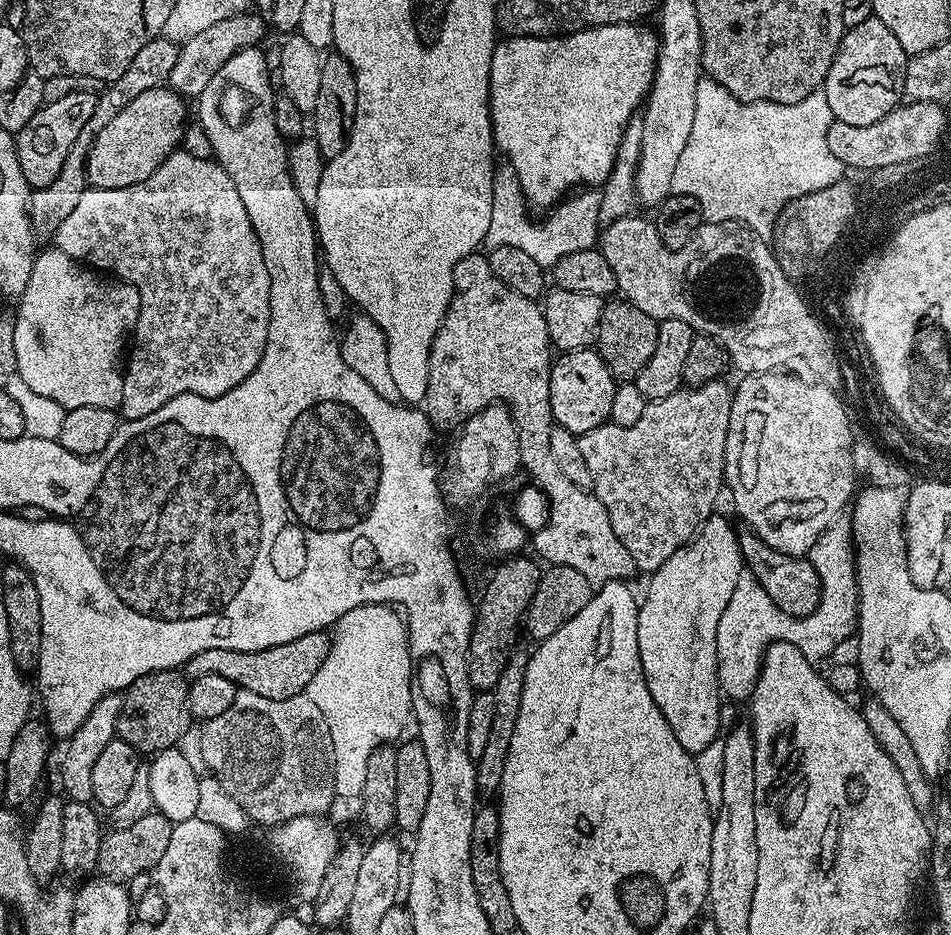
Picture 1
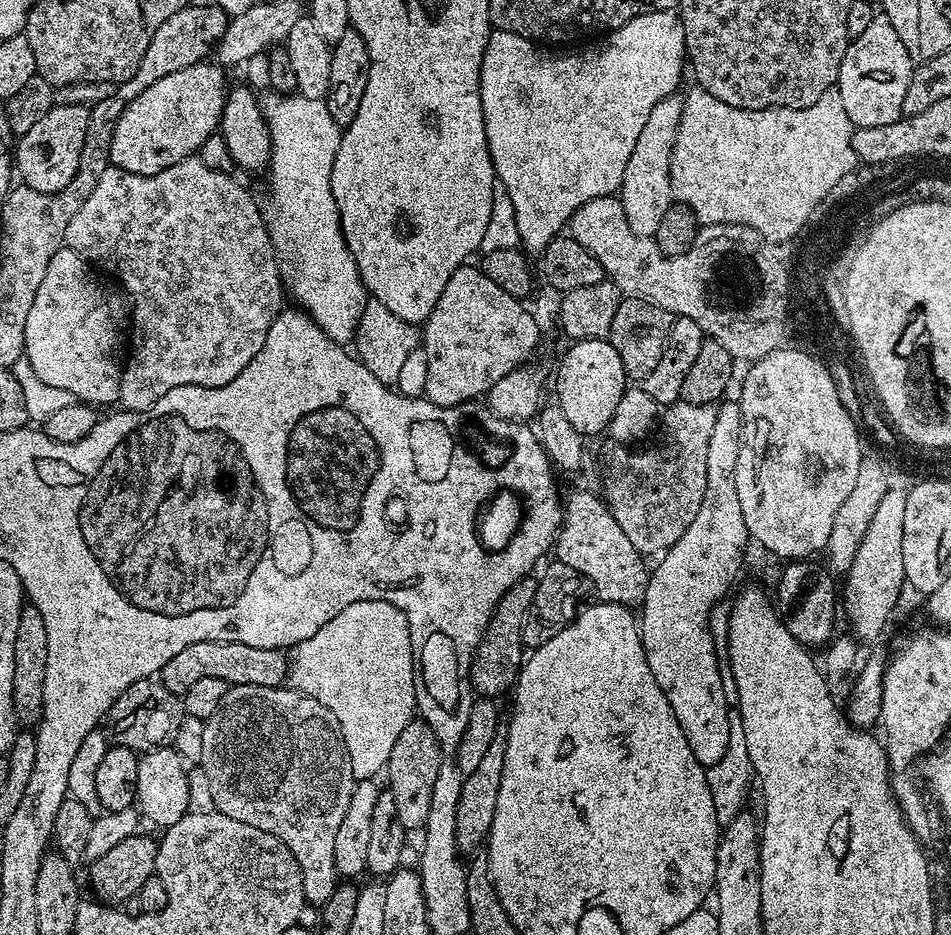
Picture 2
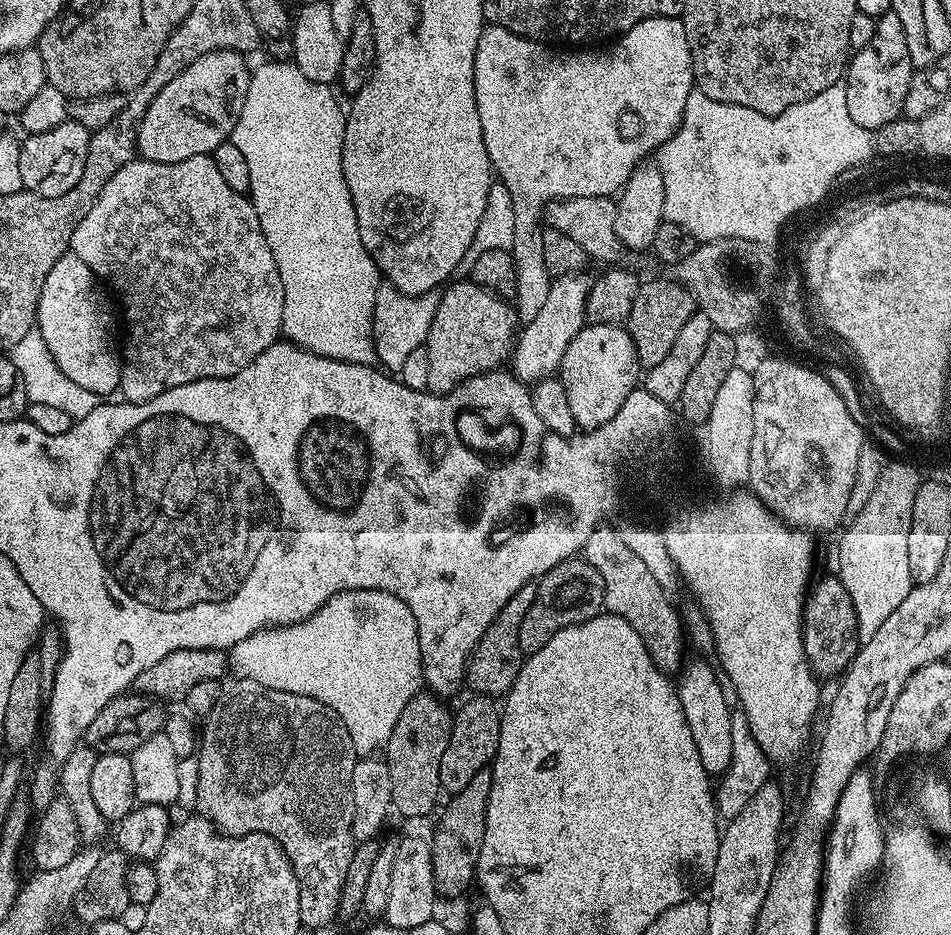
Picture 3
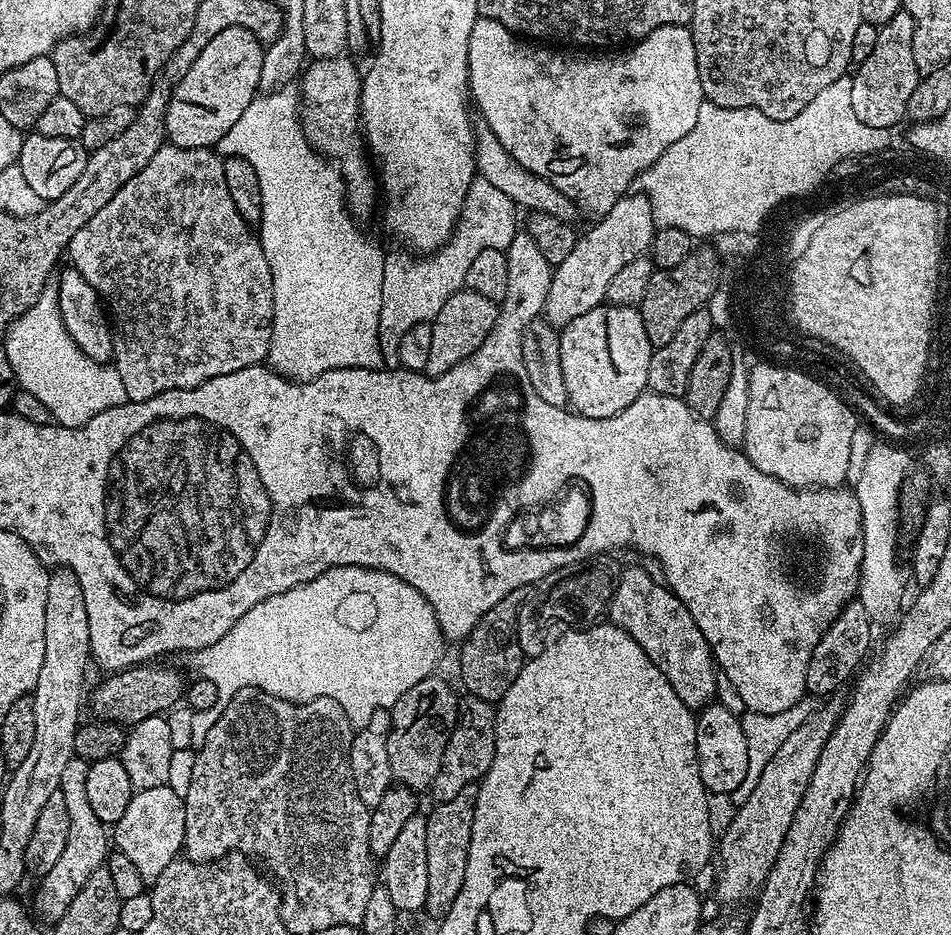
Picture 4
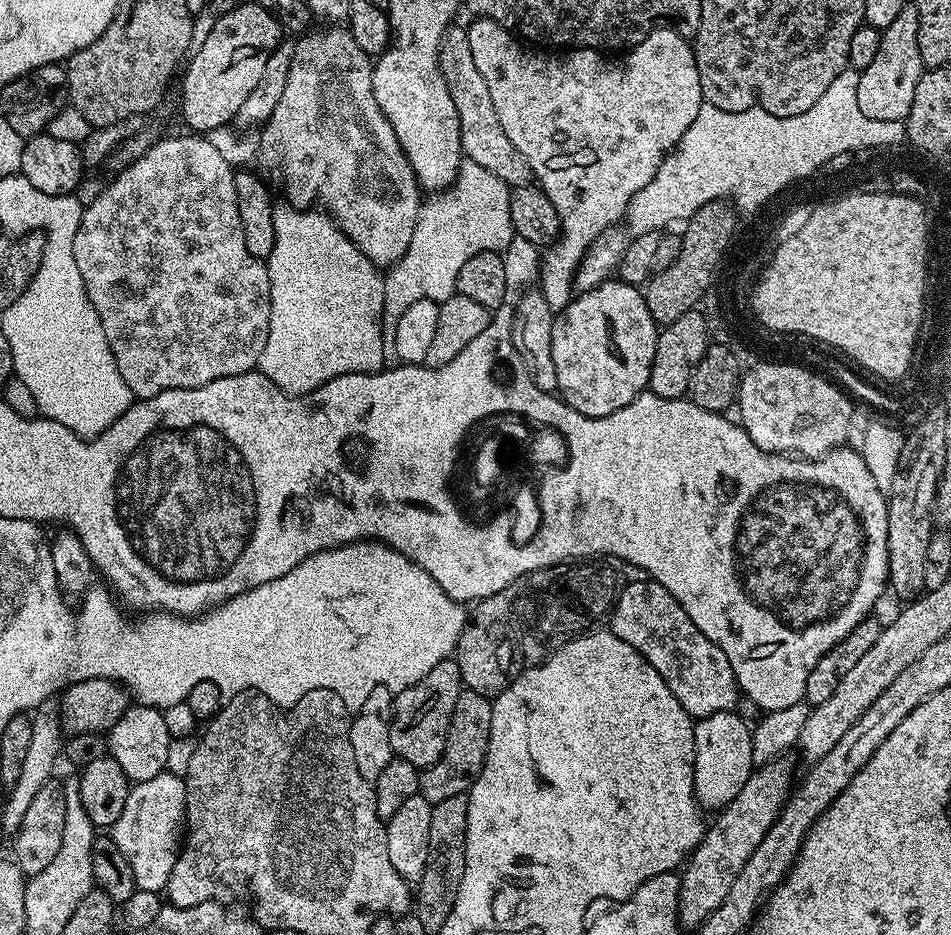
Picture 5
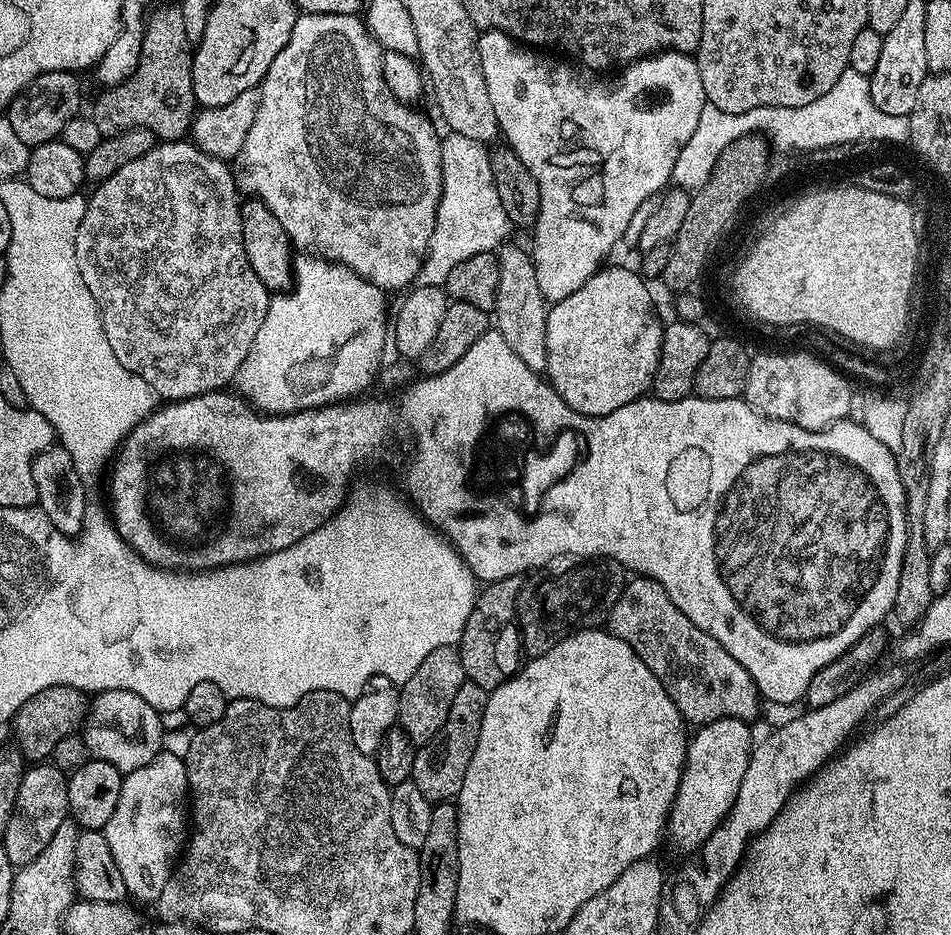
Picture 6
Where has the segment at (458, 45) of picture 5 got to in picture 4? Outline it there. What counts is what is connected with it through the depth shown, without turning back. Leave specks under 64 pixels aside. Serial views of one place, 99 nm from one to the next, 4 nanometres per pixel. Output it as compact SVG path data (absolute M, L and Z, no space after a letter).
M477 123L474 131L476 133L476 170L479 179L498 186L498 190L502 190L502 194L506 194L506 198L515 202L517 209L528 208L529 213L541 212L542 214L551 214L553 218L559 220L575 221L574 218L576 214L578 215L575 201L564 194L562 190L558 190L558 187L552 185L550 181L542 179L541 176L535 176L530 170L526 170L526 166L519 164L502 146L502 142L498 142L494 130L490 130L488 124Z

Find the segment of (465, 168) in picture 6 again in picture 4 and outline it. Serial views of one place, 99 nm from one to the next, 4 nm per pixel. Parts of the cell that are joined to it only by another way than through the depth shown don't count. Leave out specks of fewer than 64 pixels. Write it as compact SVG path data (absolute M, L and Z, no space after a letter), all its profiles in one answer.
M477 178L473 180L470 190L466 194L466 202L462 206L452 237L441 248L435 249L431 254L421 255L424 256L421 260L415 260L412 257L415 255L404 250L389 251L385 255L382 270L382 310L378 318L380 349L385 361L395 361L398 357L398 346L404 335L420 324L428 324L435 320L438 310L442 310L442 306L446 306L446 298L450 298L465 287L466 270L470 270L470 265L474 263L474 257L477 254L482 254L482 250L487 248L493 248L499 252L507 250L518 231L516 215L518 215L518 209L513 200L506 198L506 194L502 194L502 190L498 190L498 186Z

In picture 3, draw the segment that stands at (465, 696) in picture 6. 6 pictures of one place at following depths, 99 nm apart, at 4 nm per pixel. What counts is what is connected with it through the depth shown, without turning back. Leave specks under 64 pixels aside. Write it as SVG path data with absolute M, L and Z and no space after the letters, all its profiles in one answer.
M479 694L471 698L473 700L466 701L460 709L455 709L450 742L446 746L446 754L442 754L440 786L448 794L462 790L462 786L469 784L470 778L474 778L478 770L489 767L498 750L501 709L497 701Z

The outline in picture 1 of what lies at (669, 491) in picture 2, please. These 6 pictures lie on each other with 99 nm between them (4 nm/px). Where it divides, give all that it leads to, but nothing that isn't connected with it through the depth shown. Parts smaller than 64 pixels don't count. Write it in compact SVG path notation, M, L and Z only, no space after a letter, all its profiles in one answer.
M723 379L714 382L706 382L697 388L687 386L681 387L679 392L670 394L670 398L662 398L661 400L653 400L645 403L640 409L640 417L638 422L633 424L614 424L606 423L598 426L589 432L583 432L576 441L578 450L582 452L582 458L586 462L586 467L590 469L590 478L592 479L591 491L602 502L602 506L606 508L606 514L610 516L610 526L614 528L614 534L618 538L618 542L622 542L622 546L626 546L626 550L630 552L630 558L634 558L637 569L644 574L651 574L658 570L658 566L662 566L662 562L666 562L666 558L670 558L682 545L692 541L701 524L713 515L716 499L720 496L720 488L725 487L724 479L724 447L726 446L726 434L730 426L730 406L732 405L731 387L724 385Z

